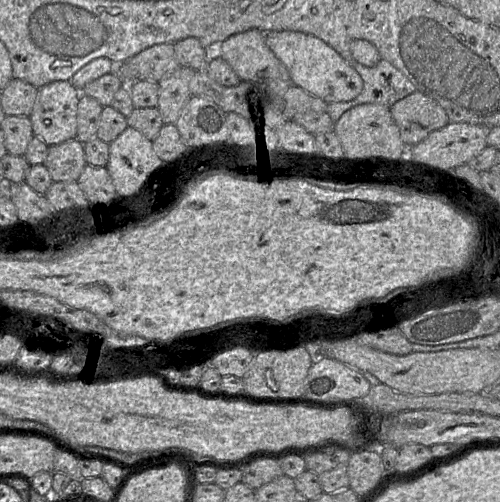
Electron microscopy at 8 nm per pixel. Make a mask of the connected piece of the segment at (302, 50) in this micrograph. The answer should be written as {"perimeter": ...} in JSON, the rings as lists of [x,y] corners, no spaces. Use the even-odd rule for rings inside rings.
{"perimeter":[[[296,31],[266,32],[266,43],[286,67],[291,82],[326,103],[351,101],[363,90],[363,80],[357,71],[315,36]]]}

